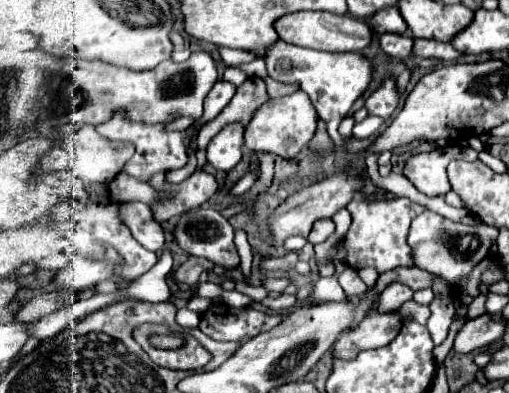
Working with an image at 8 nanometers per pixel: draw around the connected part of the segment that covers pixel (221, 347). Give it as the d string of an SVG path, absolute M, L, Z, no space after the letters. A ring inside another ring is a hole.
M189 328L189 330L185 330L187 334L193 334L211 354L213 354L213 360L209 362L209 370L215 370L215 368L219 368L227 358L231 358L233 354L235 354L235 350L239 348L239 344L237 342L215 342L215 340L211 340L211 338L207 338L199 328Z

